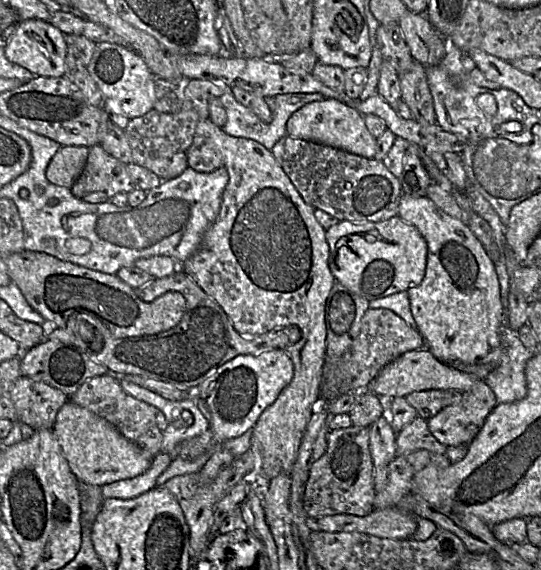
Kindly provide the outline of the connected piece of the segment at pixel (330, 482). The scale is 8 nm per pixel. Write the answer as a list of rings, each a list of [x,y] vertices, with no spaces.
[[[352,425],[329,431],[326,443],[325,452],[312,464],[306,483],[303,504],[307,515],[314,520],[336,514],[369,515],[376,495],[369,427]]]

